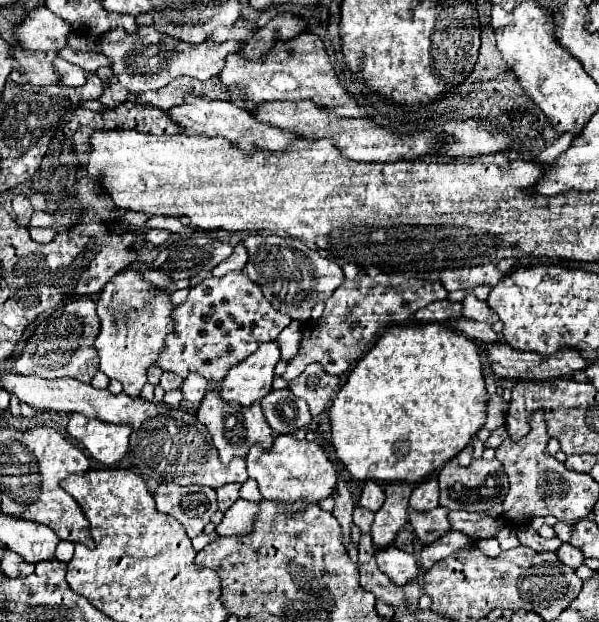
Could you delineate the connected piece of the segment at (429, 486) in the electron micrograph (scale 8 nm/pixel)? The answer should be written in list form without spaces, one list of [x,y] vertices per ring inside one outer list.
[[[427,479],[427,481],[419,483],[413,489],[411,499],[409,499],[409,505],[415,511],[427,511],[427,509],[437,507],[437,501],[439,501],[439,485],[437,485],[437,479]]]

